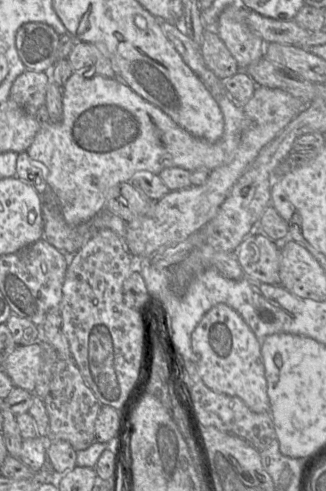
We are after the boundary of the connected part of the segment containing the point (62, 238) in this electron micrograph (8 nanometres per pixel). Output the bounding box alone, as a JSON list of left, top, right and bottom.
[42,191,127,256]

